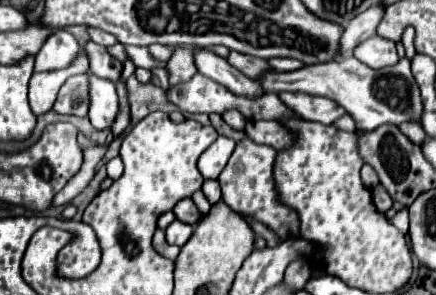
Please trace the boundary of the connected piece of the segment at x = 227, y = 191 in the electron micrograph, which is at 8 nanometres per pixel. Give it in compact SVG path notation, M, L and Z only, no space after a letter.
M244 138L242 142L238 142L226 168L220 174L222 202L226 202L236 212L244 212L264 222L282 240L290 240L290 238L298 238L298 216L290 208L284 208L278 202L278 196L274 190L274 178L272 178L274 158L276 158L276 150L272 146L256 144L250 138Z

